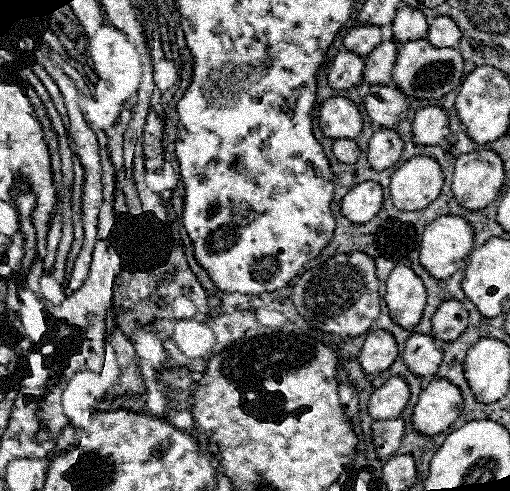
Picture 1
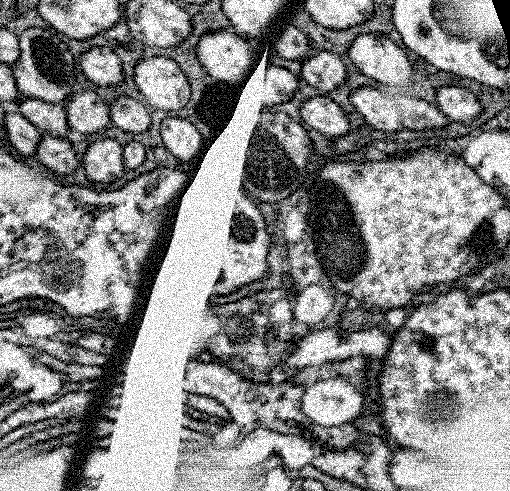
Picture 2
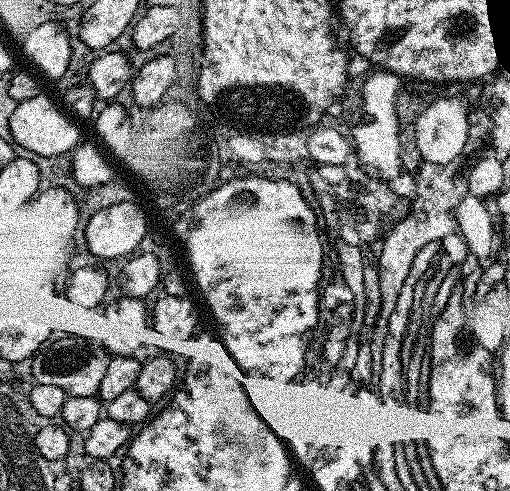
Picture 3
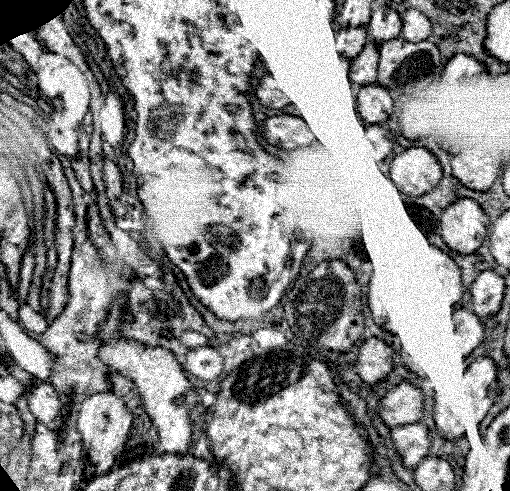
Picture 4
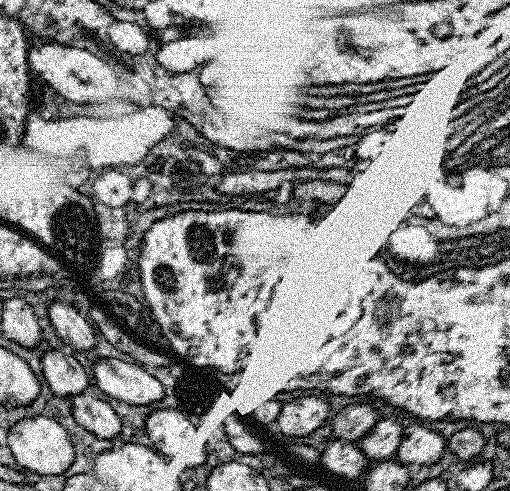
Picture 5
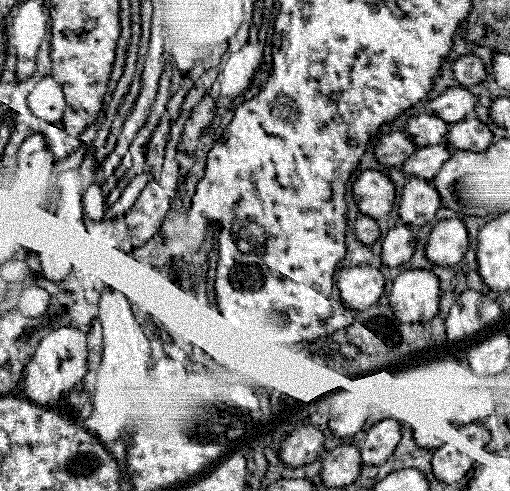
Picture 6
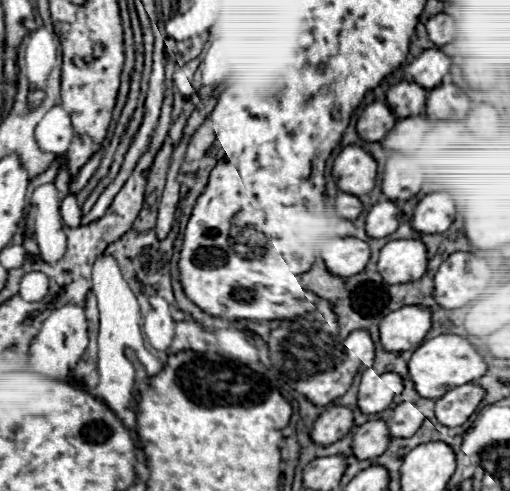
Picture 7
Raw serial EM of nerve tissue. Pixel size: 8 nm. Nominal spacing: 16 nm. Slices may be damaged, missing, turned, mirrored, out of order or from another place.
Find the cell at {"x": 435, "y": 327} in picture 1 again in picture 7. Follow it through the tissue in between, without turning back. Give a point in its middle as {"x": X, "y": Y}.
{"x": 408, "y": 416}

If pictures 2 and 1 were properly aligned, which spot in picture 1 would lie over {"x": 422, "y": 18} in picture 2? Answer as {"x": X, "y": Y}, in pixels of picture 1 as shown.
{"x": 478, "y": 448}

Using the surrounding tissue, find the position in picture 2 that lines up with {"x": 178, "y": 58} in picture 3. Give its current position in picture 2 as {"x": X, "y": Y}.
{"x": 352, "y": 138}

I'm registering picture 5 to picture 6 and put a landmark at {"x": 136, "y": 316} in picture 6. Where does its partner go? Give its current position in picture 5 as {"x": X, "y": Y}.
{"x": 160, "y": 145}

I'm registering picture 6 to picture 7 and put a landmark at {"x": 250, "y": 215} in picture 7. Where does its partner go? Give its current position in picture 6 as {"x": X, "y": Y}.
{"x": 250, "y": 205}

